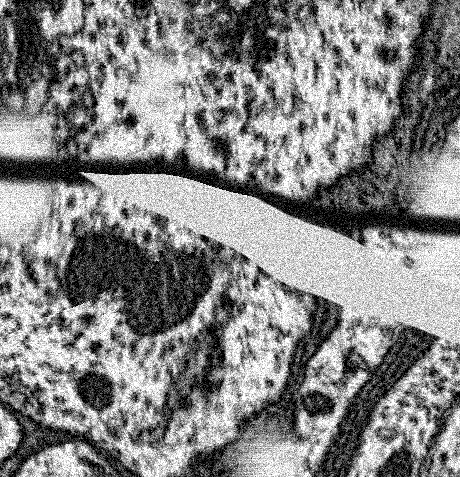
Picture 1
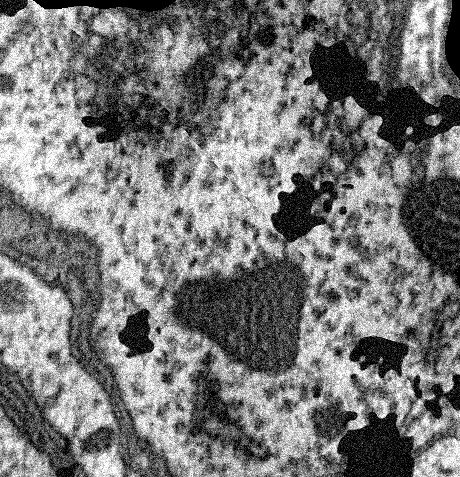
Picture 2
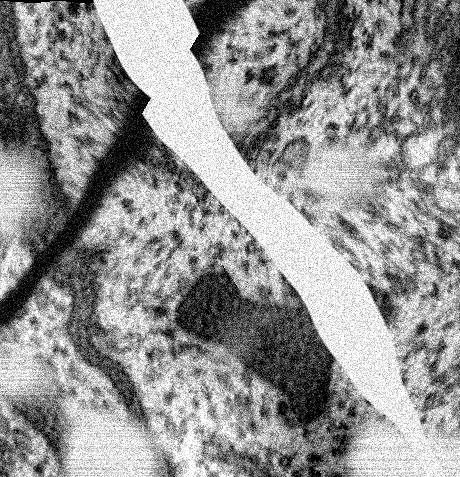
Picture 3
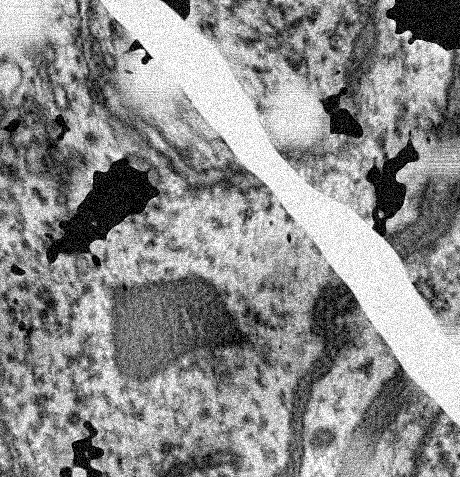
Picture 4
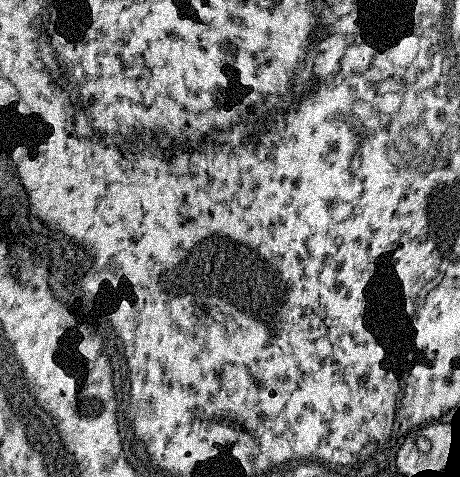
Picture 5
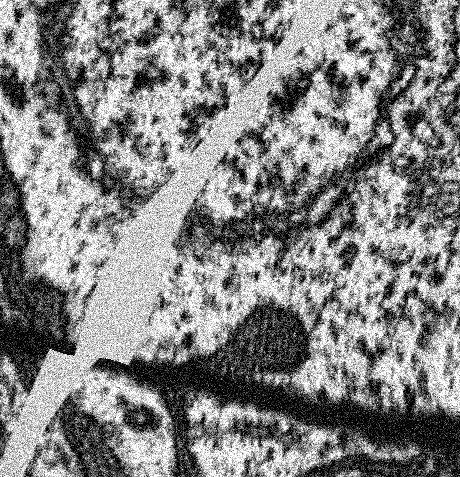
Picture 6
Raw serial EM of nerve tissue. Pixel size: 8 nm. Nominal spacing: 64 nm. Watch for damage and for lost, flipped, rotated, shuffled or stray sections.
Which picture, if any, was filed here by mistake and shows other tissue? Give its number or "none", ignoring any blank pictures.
none

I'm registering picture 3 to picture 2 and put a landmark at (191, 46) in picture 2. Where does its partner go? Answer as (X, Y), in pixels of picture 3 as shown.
(263, 23)

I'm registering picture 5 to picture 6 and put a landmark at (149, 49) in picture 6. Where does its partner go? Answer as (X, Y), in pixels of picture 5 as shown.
(107, 12)

